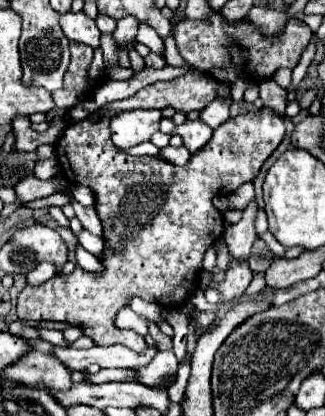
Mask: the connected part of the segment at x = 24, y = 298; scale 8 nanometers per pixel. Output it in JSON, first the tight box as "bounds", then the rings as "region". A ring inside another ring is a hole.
{"bounds":[18,74,286,350],"region":[[[184,74],[174,80],[150,84],[128,100],[110,102],[88,118],[66,126],[56,142],[56,154],[60,154],[58,160],[66,180],[88,186],[96,194],[96,212],[104,226],[106,244],[104,272],[92,274],[76,268],[72,274],[55,274],[40,286],[26,286],[18,296],[20,320],[62,320],[82,326],[84,334],[100,346],[122,344],[132,350],[144,350],[146,342],[140,334],[114,328],[116,312],[132,296],[162,304],[164,308],[182,308],[188,304],[192,292],[198,288],[196,276],[202,270],[206,250],[224,234],[224,216],[214,208],[212,198],[254,180],[264,160],[276,150],[286,132],[280,118],[286,104],[286,90],[274,84],[274,110],[264,108],[260,112],[238,114],[220,124],[210,144],[198,150],[186,166],[176,166],[154,156],[124,154],[110,140],[110,120],[132,108],[204,108],[214,98],[216,88],[218,82],[212,78]]]}

